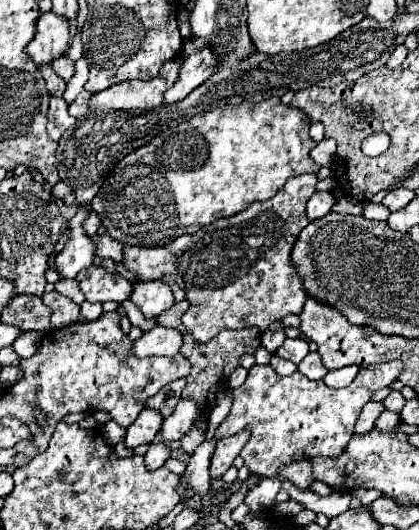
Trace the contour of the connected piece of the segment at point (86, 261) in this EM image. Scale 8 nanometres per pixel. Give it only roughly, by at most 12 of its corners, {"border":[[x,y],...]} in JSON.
{"border":[[81,205],[69,221],[71,239],[55,257],[63,279],[75,279],[93,265],[93,241],[81,223],[89,217]]}

